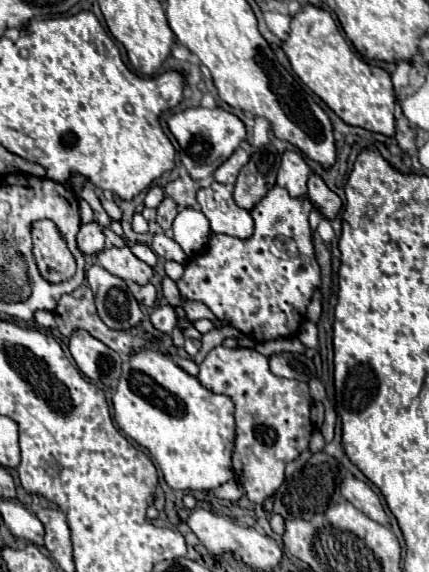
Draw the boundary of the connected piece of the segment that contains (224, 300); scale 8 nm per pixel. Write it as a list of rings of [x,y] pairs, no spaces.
[[[273,187],[257,207],[253,207],[251,217],[255,221],[255,231],[249,239],[237,239],[229,235],[213,233],[209,239],[207,253],[193,257],[185,265],[183,277],[177,281],[181,297],[185,301],[205,303],[213,315],[227,325],[233,325],[243,335],[255,341],[275,341],[293,337],[299,331],[301,323],[307,319],[307,305],[311,303],[315,289],[319,289],[319,265],[313,251],[313,231],[309,227],[309,213],[313,203],[307,195],[293,199],[283,187]]]

